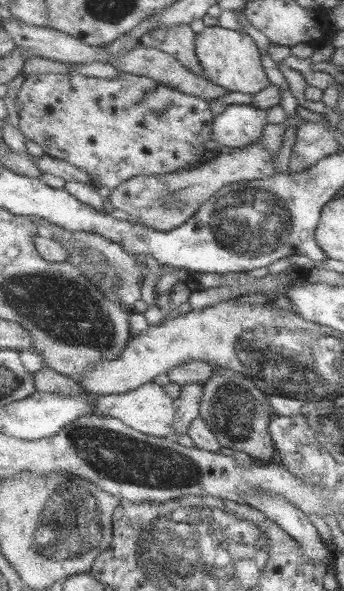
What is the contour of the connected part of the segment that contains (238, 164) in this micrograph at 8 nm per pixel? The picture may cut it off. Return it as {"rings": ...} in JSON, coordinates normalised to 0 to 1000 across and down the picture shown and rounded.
{"rings":[[[741,240],[689,254],[695,262],[651,254],[651,262],[608,272],[584,286],[567,289],[520,289],[497,294],[407,296],[375,303],[328,321],[323,343],[337,354],[352,354],[422,382],[462,391],[497,391],[538,381],[590,347],[616,340],[619,333],[674,310],[759,305],[805,296],[799,257],[782,257],[770,242]]]}

